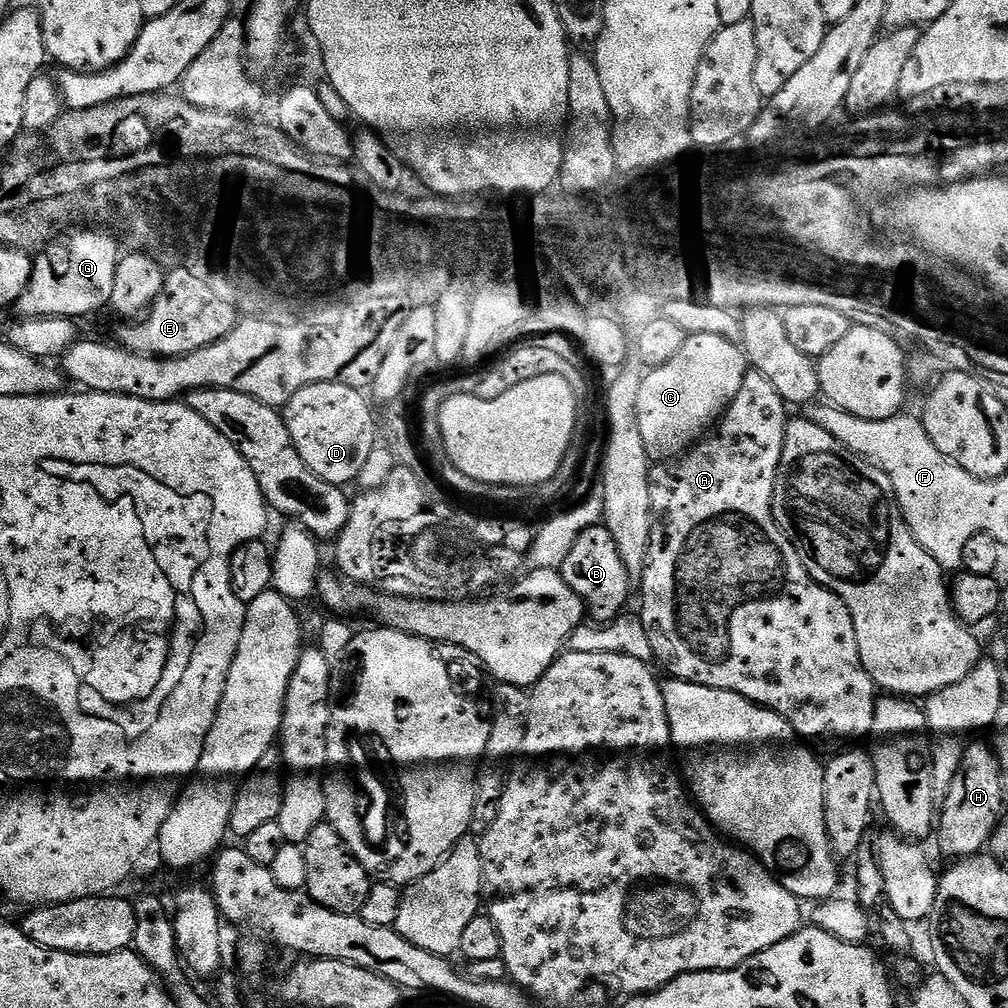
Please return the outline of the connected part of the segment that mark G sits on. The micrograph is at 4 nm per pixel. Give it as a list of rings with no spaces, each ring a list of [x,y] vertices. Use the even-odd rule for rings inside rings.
[[[84,228],[81,232],[72,232],[61,240],[53,239],[43,251],[35,257],[32,266],[32,281],[28,283],[28,289],[22,294],[18,301],[19,315],[27,318],[29,316],[88,316],[96,312],[100,307],[107,305],[112,298],[114,290],[114,274],[116,264],[122,255],[118,247],[115,235],[108,232],[99,232],[96,228]]]

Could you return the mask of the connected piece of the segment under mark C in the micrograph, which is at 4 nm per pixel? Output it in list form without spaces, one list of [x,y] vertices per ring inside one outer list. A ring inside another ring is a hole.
[[[714,334],[689,335],[674,358],[651,369],[649,376],[640,380],[638,394],[638,430],[642,430],[642,442],[646,442],[649,457],[659,462],[687,452],[727,412],[729,404],[738,394],[738,386],[742,386],[745,371],[745,353],[733,341]]]

